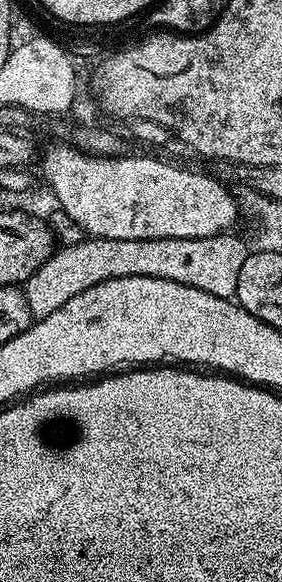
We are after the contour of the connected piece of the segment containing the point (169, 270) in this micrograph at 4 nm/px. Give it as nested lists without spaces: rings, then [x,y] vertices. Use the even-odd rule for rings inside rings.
[[[221,232],[217,236],[204,236],[203,238],[147,238],[136,240],[127,238],[87,238],[79,242],[79,246],[58,247],[35,274],[25,281],[23,291],[29,304],[34,321],[43,322],[55,314],[63,306],[63,302],[76,300],[83,290],[91,290],[91,286],[99,286],[99,282],[107,282],[111,278],[131,278],[142,276],[143,278],[167,278],[171,282],[183,282],[183,286],[195,286],[199,290],[207,290],[207,294],[215,294],[219,298],[228,300],[236,297],[239,286],[239,270],[243,262],[247,262],[251,248],[248,243],[241,241],[239,237],[229,232]]]

